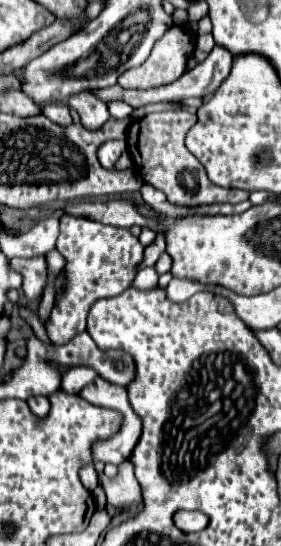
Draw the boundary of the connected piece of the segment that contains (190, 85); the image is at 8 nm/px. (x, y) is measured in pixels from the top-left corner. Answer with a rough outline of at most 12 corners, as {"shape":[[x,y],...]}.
{"shape":[[215,46],[201,64],[179,80],[151,90],[119,84],[87,90],[107,104],[134,109],[213,94],[233,62],[227,48]]}

